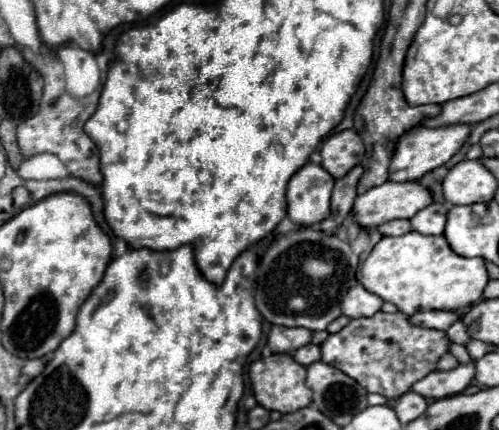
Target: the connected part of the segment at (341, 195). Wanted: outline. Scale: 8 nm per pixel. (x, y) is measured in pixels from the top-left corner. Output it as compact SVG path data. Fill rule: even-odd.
M356 165L348 175L344 175L342 179L338 179L334 183L334 193L332 193L332 213L328 219L324 219L318 227L328 233L334 235L336 229L340 227L340 223L346 219L346 215L352 211L354 199L356 199L356 185L358 179L362 175L362 165Z

